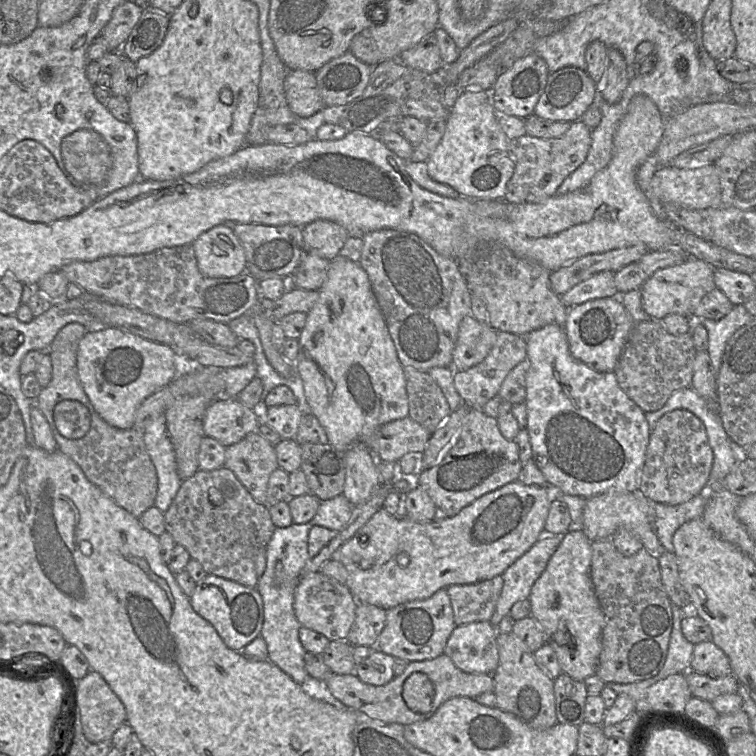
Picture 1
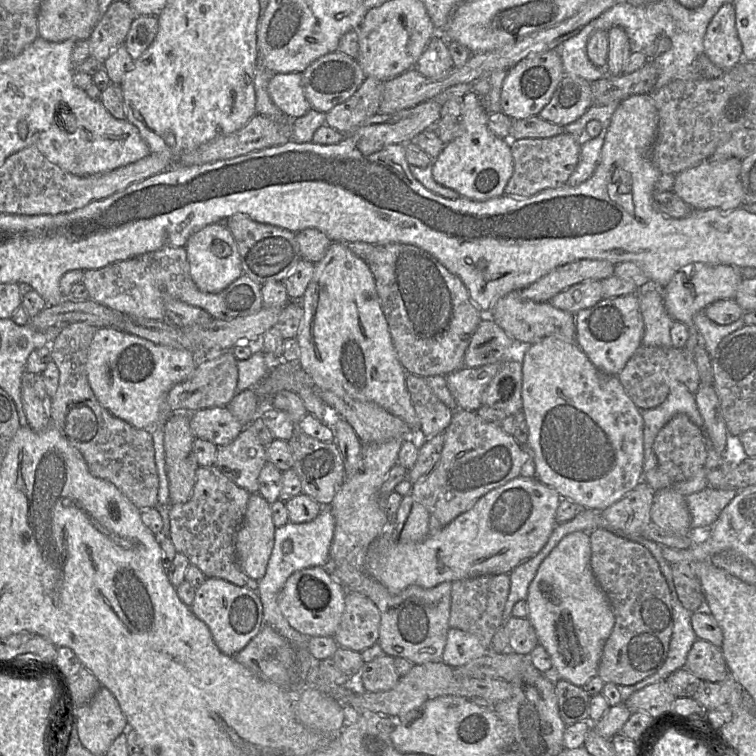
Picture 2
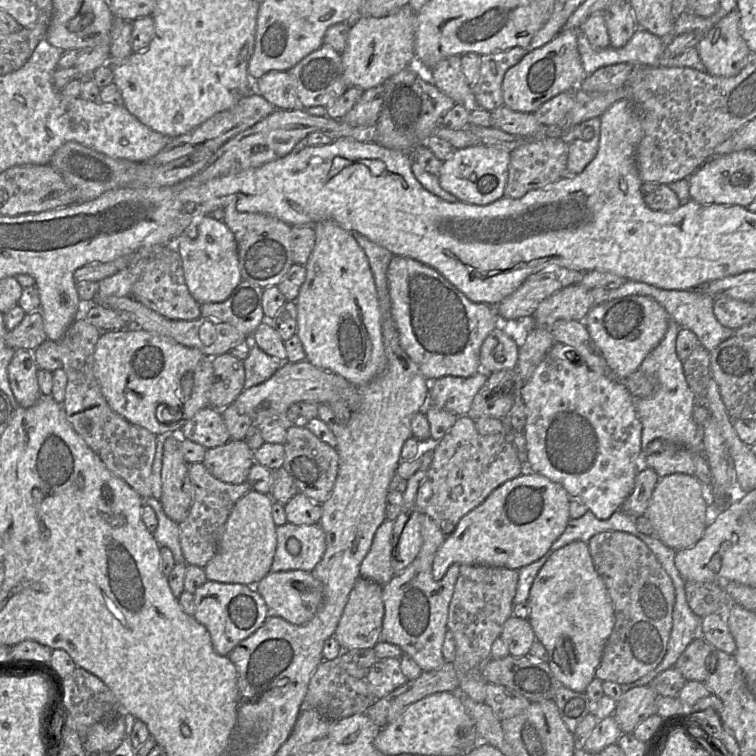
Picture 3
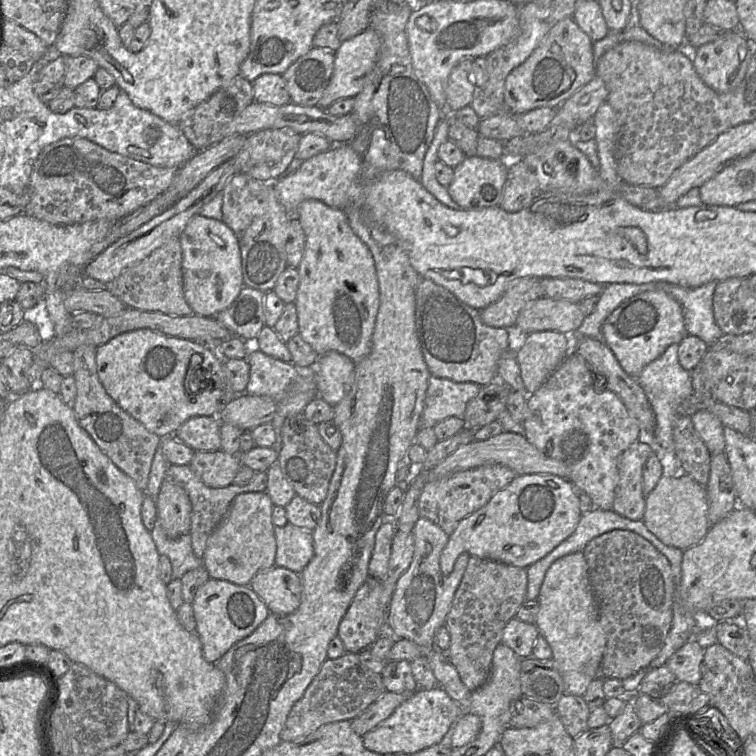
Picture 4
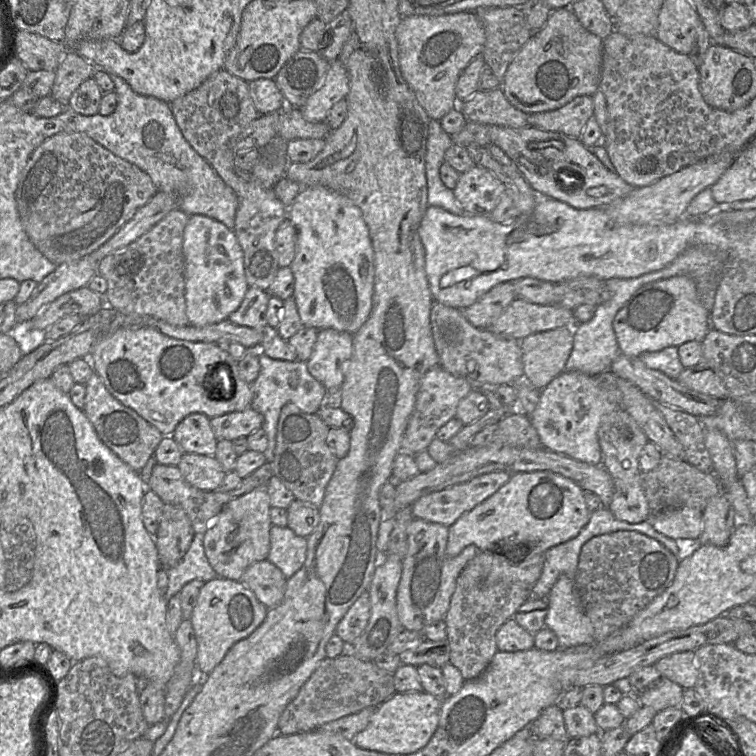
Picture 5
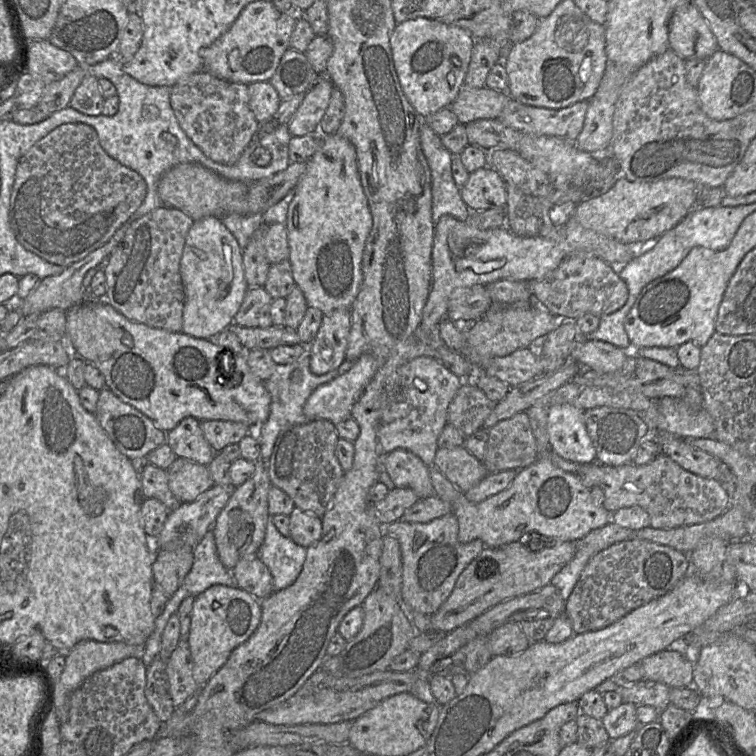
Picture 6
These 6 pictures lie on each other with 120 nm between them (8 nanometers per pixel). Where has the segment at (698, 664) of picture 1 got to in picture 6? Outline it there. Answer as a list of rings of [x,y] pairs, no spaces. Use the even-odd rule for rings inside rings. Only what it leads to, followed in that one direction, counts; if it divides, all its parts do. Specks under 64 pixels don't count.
[[[682,647],[668,648],[646,657],[640,662],[642,680],[652,680],[669,687],[693,685],[694,664]]]

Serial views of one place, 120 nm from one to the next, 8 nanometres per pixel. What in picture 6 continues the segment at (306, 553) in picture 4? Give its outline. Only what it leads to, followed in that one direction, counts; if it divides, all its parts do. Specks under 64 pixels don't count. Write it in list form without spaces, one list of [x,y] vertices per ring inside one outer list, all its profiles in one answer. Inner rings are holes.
[[[269,516],[264,541],[257,552],[273,578],[273,592],[292,585],[302,571],[306,548],[283,536]]]

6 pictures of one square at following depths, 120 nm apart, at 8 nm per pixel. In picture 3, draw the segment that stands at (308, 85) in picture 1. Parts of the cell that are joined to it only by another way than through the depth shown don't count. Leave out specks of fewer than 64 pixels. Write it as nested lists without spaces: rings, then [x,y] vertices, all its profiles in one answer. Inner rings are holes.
[[[271,71],[252,86],[251,93],[258,93],[275,109],[293,110],[299,107],[294,80],[287,71]]]

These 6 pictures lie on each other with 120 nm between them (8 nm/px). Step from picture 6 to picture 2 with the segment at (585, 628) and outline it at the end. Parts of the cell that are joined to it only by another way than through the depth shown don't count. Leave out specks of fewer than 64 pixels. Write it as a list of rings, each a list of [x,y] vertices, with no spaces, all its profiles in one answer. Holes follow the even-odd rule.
[[[605,528],[595,529],[589,535],[591,569],[599,586],[607,595],[615,617],[614,627],[603,646],[597,676],[604,683],[634,685],[656,673],[666,659],[673,630],[670,590],[658,562],[646,547]]]

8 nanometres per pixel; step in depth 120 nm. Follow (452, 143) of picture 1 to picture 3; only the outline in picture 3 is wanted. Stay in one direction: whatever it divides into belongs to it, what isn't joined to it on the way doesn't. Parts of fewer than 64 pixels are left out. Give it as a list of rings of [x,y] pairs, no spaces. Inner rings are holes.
[[[482,143],[454,149],[450,157],[442,162],[437,178],[441,188],[454,195],[458,201],[487,205],[504,196],[509,161],[510,152]]]

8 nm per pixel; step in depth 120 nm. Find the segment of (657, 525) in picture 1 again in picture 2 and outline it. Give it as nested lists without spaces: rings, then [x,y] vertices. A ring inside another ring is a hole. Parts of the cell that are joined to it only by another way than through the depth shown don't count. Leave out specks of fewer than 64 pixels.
[[[707,486],[702,491],[686,496],[692,529],[709,528],[737,493],[734,489],[721,490]]]

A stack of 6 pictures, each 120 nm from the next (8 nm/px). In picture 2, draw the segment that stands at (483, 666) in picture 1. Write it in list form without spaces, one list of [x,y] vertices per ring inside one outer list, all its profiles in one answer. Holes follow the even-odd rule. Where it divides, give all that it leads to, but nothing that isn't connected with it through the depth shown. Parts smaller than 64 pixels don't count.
[[[450,628],[442,654],[442,661],[452,668],[484,656],[490,652],[474,634],[457,628]]]

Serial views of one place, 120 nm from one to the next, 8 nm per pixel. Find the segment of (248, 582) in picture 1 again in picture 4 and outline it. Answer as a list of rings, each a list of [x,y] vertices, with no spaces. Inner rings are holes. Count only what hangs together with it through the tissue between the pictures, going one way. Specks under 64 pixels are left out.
[[[168,465],[165,477],[168,477],[173,482],[180,485],[187,493],[191,506],[191,524],[189,530],[189,536],[191,538],[191,546],[194,555],[202,559],[206,543],[225,516],[232,500],[239,494],[247,492],[264,492],[267,487],[267,471],[256,472],[251,481],[244,486],[237,486],[230,484],[223,488],[209,488],[203,484],[203,482],[194,474],[189,465]]]

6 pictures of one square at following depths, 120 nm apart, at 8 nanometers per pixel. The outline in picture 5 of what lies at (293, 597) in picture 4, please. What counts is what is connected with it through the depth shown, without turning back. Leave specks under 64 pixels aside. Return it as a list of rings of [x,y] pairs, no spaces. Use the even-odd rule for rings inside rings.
[[[262,560],[247,567],[240,581],[254,593],[259,602],[270,609],[282,602],[287,578],[274,564]]]

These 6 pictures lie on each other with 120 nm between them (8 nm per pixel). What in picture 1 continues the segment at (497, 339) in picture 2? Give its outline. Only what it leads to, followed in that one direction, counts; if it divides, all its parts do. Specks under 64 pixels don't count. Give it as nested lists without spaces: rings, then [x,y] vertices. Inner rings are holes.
[[[471,314],[464,316],[459,325],[452,363],[448,365],[452,376],[483,361],[496,338],[497,331],[487,322],[478,321]]]

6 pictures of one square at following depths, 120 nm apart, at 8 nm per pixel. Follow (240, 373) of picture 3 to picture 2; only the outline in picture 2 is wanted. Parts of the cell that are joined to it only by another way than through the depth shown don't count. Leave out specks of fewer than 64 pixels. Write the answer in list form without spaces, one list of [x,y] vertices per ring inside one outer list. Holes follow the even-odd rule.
[[[231,351],[219,356],[198,361],[193,374],[184,382],[176,384],[168,393],[167,403],[175,412],[195,412],[198,410],[225,407],[237,393],[238,369],[237,361]]]

